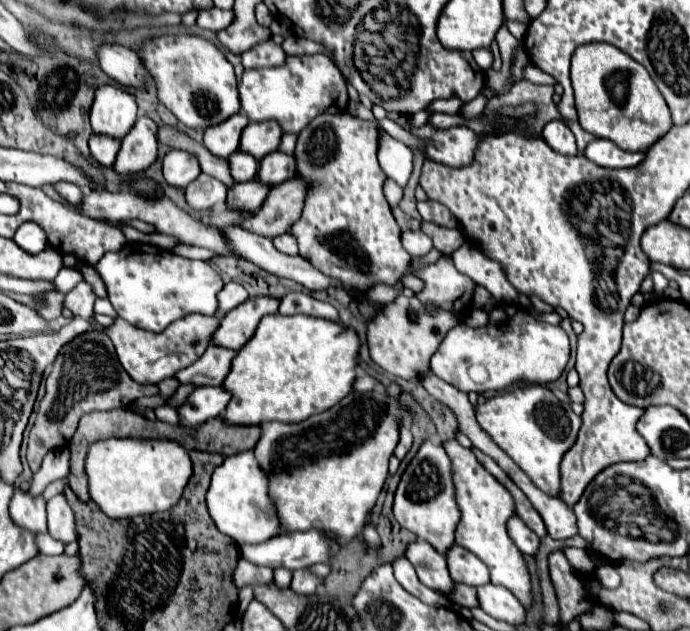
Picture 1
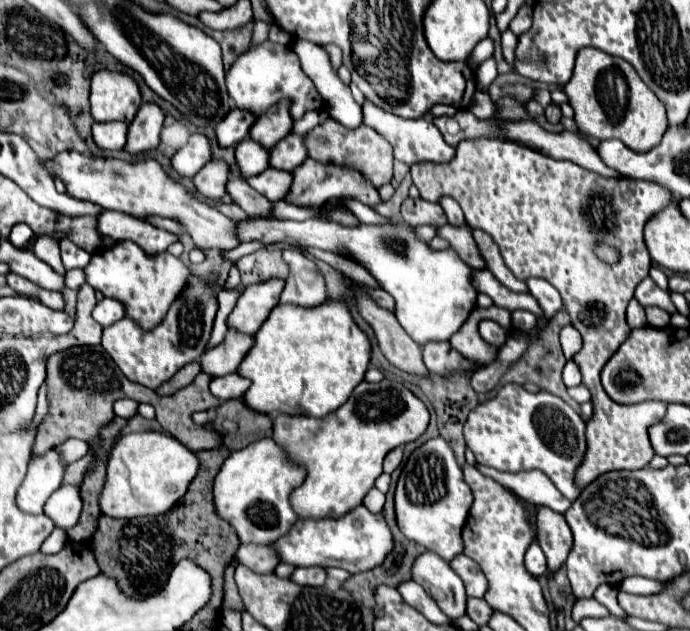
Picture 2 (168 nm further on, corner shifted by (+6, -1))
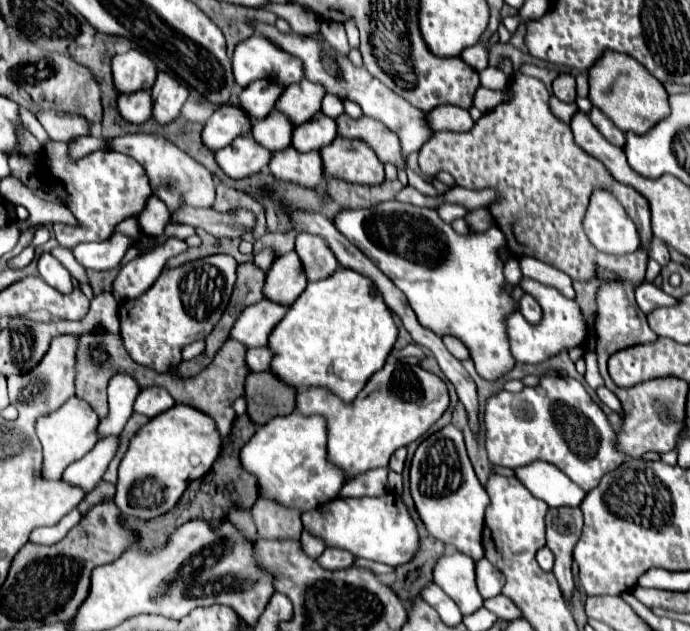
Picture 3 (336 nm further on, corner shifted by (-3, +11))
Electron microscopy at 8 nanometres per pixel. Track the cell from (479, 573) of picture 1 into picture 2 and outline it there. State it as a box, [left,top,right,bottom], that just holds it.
[449,556,487,598]

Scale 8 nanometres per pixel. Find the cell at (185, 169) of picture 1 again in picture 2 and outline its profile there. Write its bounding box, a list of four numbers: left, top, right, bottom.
[171,134,211,176]

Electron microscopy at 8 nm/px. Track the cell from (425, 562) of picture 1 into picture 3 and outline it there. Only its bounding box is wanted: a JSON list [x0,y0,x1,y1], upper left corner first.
[434,552,482,614]

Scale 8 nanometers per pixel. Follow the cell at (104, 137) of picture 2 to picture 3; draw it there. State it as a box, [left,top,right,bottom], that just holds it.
[118,92,152,124]

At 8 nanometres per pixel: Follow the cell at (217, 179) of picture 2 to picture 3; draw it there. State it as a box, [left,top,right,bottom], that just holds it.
[216,138,272,180]

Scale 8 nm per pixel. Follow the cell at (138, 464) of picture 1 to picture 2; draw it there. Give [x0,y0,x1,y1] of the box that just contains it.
[99,432,199,518]

